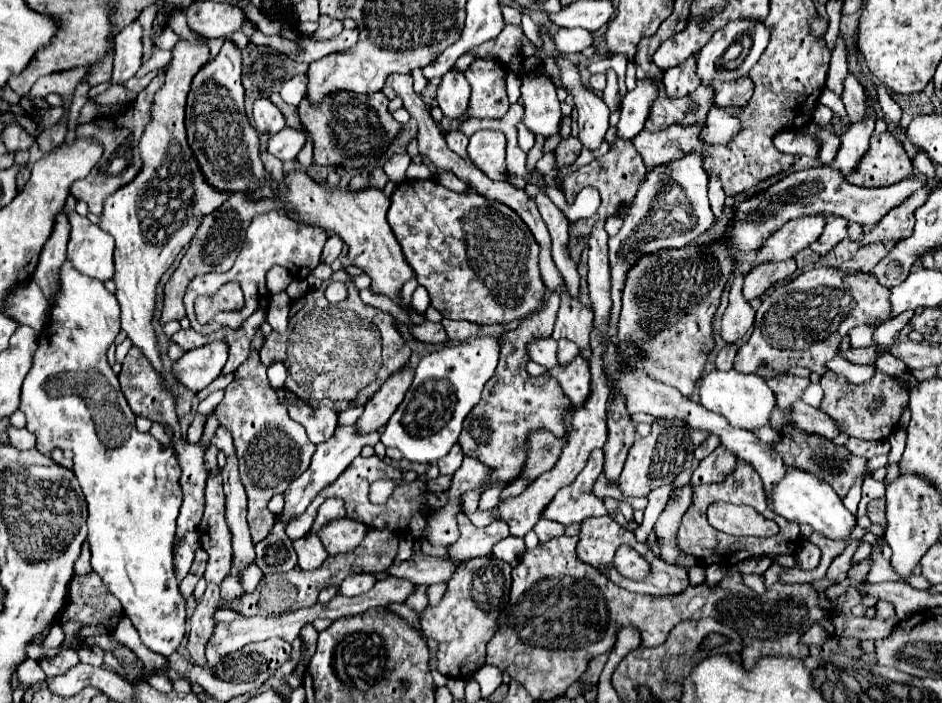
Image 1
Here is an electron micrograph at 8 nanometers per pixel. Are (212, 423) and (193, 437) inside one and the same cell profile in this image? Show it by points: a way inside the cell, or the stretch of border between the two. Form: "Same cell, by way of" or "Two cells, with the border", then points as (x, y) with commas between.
Two cells, with the border (198, 445), (201, 435), (203, 434), (203, 427), (207, 422), (207, 418)

